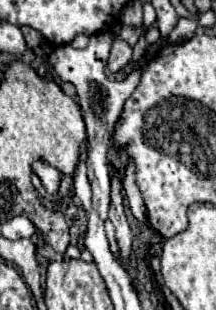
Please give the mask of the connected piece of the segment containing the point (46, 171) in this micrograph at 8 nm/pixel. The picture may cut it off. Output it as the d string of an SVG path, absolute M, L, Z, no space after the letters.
M39 160L39 162L35 162L35 164L33 164L33 172L41 178L43 186L45 186L49 192L57 192L59 182L63 180L63 174L61 174L59 170L55 170L55 168L53 168L53 166L49 166L47 162Z

